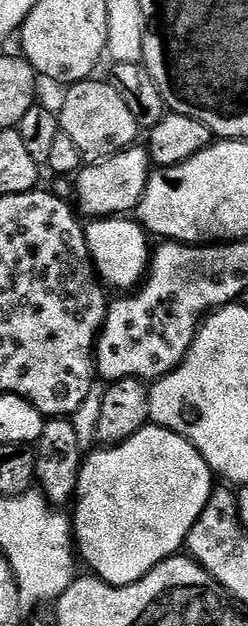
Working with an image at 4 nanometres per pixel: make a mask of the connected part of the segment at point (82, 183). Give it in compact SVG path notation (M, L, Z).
M140 144L85 165L74 178L74 198L76 194L79 213L88 220L131 215L142 200L142 192L146 192L148 176L153 169L147 149Z

